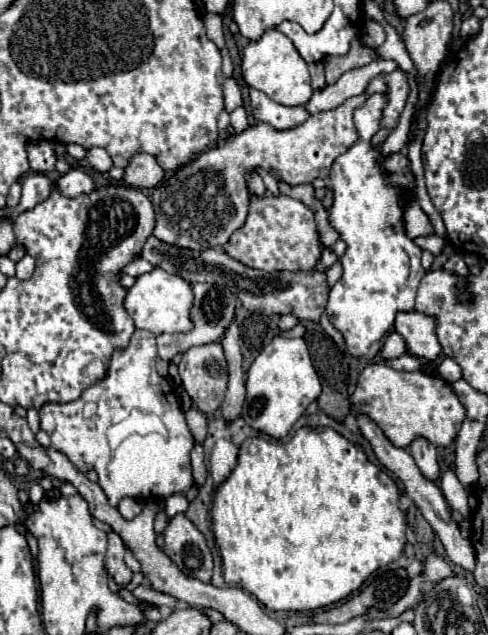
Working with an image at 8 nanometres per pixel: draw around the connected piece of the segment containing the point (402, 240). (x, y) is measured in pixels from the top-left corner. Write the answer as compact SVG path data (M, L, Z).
M370 95L364 107L354 111L354 123L358 129L358 141L354 147L350 147L344 155L340 155L330 171L330 183L334 191L334 205L330 207L330 223L340 233L340 237L346 241L348 251L344 253L342 267L344 275L338 279L338 283L330 289L326 315L328 321L344 335L344 341L348 345L348 353L354 357L376 357L380 353L380 341L382 337L392 329L394 317L398 311L410 311L412 303L404 303L400 299L400 291L404 289L408 275L410 275L410 257L406 253L406 247L414 247L412 241L404 233L404 221L402 221L402 195L404 191L414 189L414 179L408 167L408 159L400 153L390 155L382 165L376 163L378 149L370 147L372 135L380 129L382 111L386 107L386 95Z

